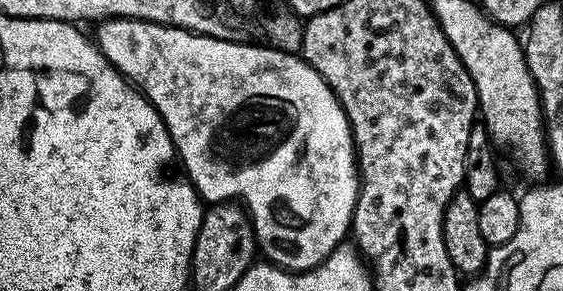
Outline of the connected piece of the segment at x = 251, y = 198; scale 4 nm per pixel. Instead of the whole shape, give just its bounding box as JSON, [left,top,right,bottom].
[94,18,360,272]

